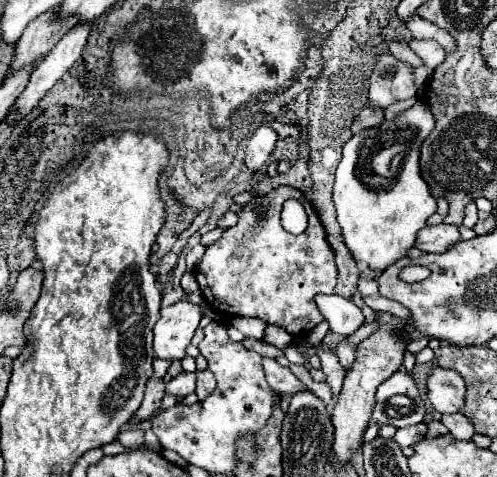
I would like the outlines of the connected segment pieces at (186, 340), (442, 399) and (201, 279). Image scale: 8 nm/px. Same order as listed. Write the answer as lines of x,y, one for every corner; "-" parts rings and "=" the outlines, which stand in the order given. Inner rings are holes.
178,301
160,309
160,319
154,325
154,353
160,359
184,359
194,331
202,319
198,305
=
434,367
426,379
428,399
438,413
456,413
464,405
466,387
460,373
444,367
=
278,187
278,189
270,191
270,193
266,193
262,201
248,203
248,205
238,213
238,223
236,223
234,227
226,229
226,231
222,233
222,237
220,237
214,245
208,245
208,247
206,247
202,261
200,261
198,267
194,269
194,275
196,275
196,281
198,281
198,285
200,285
200,291
202,291
204,299
206,299
206,303
208,303
210,307
214,307
216,311
220,311
220,313
224,313
224,315
228,315
228,317
236,317
236,315
240,315
240,317
260,317
260,319
266,321
266,323
274,323
274,325
278,325
278,327
284,327
292,337
306,337
306,335
324,319
322,313
318,311
316,303
314,303
314,297
316,297
318,293
334,293
338,271
336,271
336,263
334,263
334,251
332,251
332,247
328,245
328,241
326,241
326,233
324,233
324,227
320,225
320,219
316,217
314,205
304,197
302,191
298,191
298,189
294,189
294,187
-
292,195
296,195
296,199
304,205
304,209
306,209
306,213
308,213
308,227
306,227
306,231
300,233
300,235
292,235
292,233
284,231
284,227
280,225
280,209
282,209
282,203
284,203
286,199
290,199

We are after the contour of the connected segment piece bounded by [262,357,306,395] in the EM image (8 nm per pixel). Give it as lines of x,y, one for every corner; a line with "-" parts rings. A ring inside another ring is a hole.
262,357
262,367
264,367
264,375
268,385
280,393
280,395
292,395
296,391
304,391
306,387
296,379
296,375
288,369
276,363
276,359
270,357

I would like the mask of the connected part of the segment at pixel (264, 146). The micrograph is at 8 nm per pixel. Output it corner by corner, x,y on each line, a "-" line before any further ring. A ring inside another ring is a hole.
258,127
246,145
246,165
252,171
258,171
270,159
270,153
276,145
276,131
272,127

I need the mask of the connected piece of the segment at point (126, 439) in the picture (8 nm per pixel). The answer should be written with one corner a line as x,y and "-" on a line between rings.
124,429
120,435
118,435
118,441
124,445
124,447
138,447
144,443
144,431
142,429

